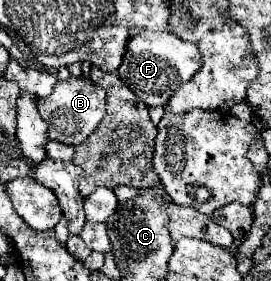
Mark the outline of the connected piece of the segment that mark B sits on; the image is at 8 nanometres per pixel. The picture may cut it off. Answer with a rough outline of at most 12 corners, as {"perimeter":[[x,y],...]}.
{"perimeter":[[85,77],[55,83],[37,109],[49,139],[79,145],[105,117]]}

